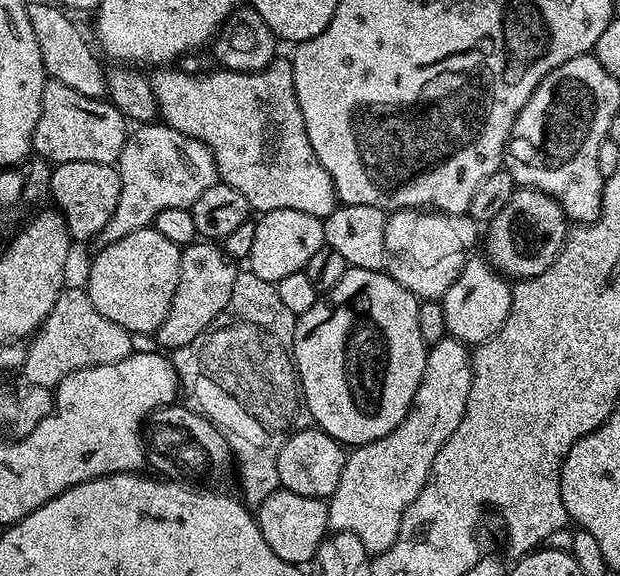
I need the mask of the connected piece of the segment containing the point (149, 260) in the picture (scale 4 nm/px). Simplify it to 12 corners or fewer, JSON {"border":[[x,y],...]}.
{"border":[[139,229],[88,269],[98,315],[155,334],[178,287],[181,246]]}

